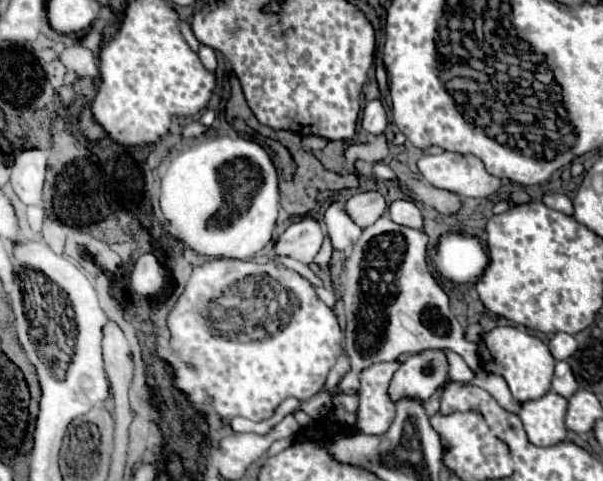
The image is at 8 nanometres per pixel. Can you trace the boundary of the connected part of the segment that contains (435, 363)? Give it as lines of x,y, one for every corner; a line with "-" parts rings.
425,350
421,354
413,354
393,374
393,380
389,384
389,398
393,402
411,398
425,404
443,384
447,370
447,358
439,350

